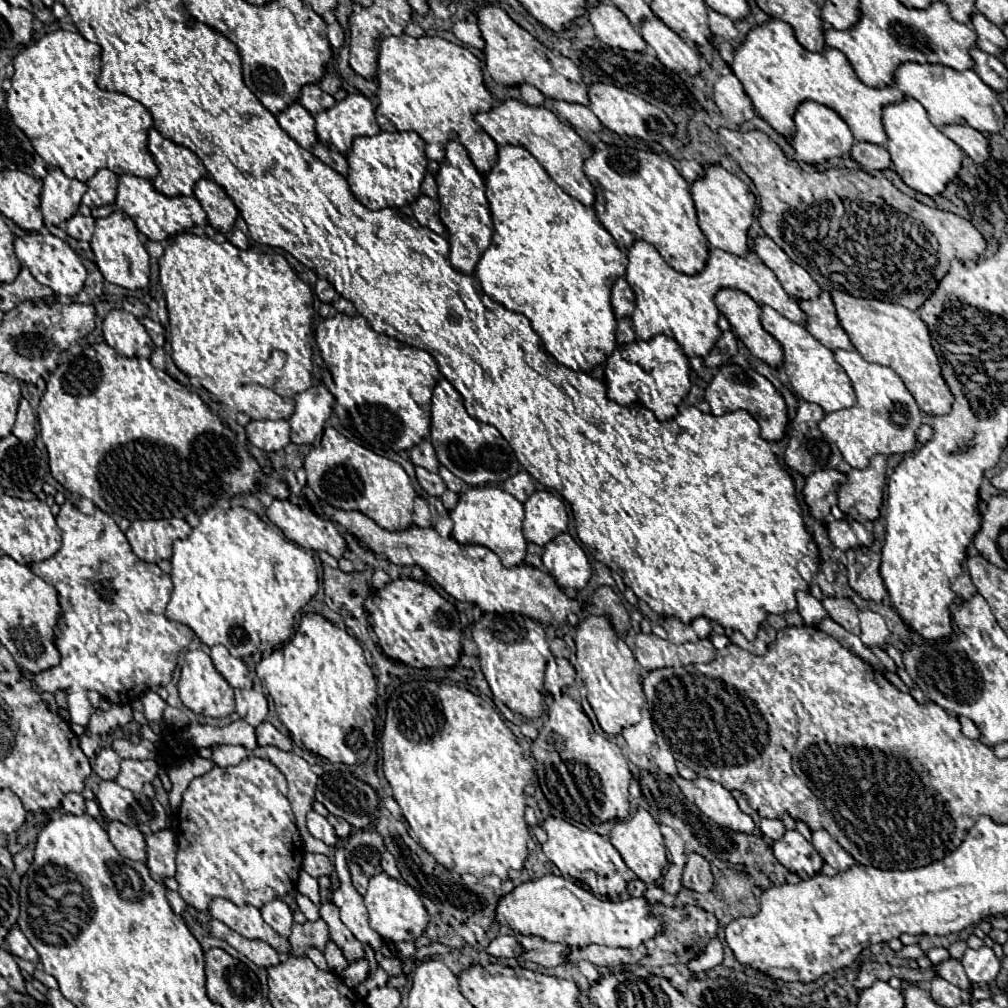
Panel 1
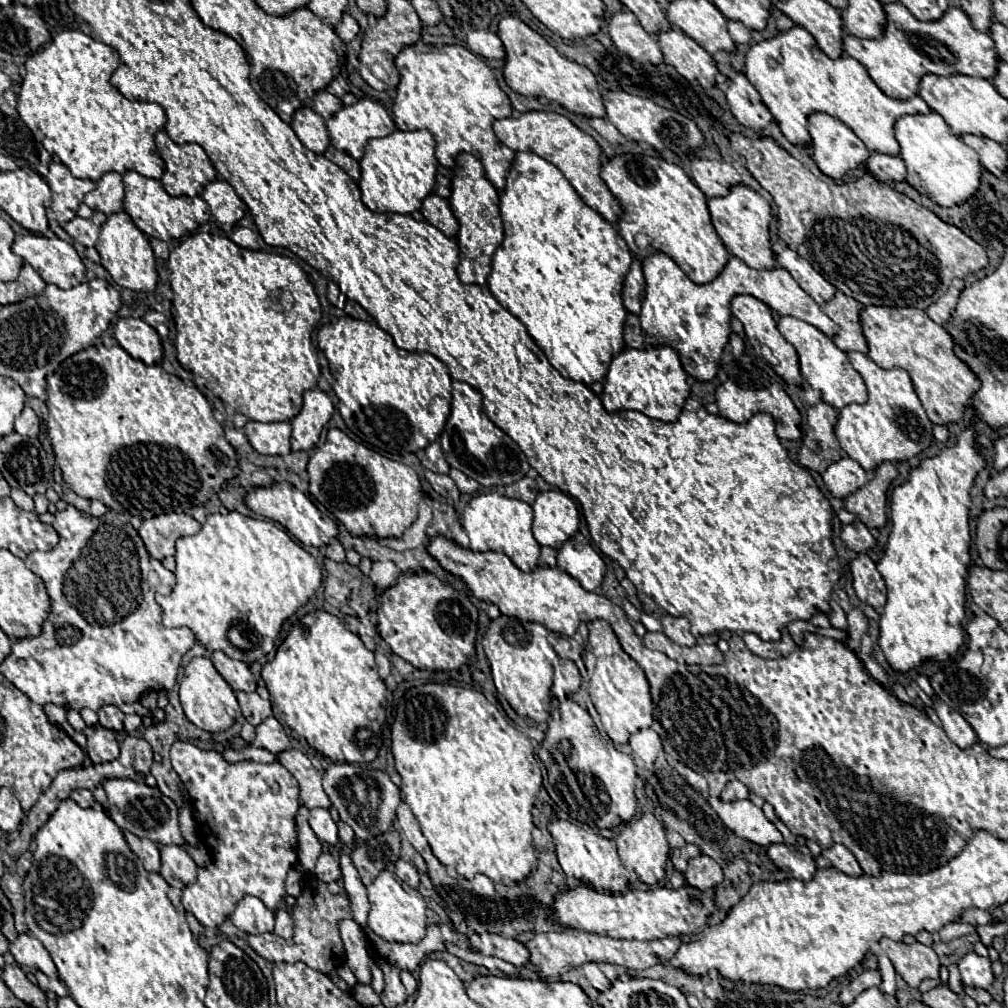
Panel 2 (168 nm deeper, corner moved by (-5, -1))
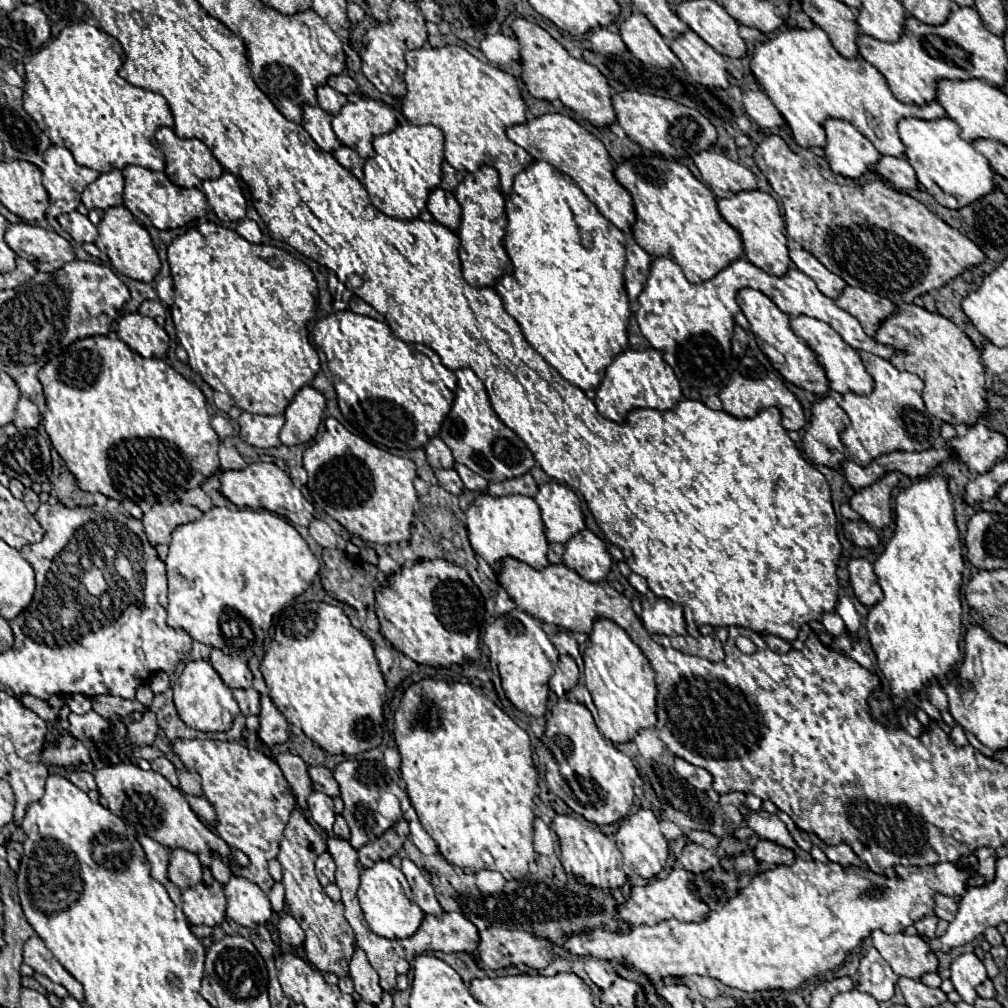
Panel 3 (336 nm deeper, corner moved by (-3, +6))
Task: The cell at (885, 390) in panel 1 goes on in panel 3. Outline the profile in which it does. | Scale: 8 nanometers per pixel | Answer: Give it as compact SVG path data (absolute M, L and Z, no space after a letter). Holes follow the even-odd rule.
M860 350L862 362L868 374L874 378L876 386L870 396L858 396L854 392L846 392L842 398L836 398L840 408L848 414L850 426L840 434L842 444L848 450L848 458L856 464L870 464L876 456L890 454L896 450L904 452L922 452L936 446L940 440L940 422L928 414L922 402L924 382L910 372L902 372L894 368L888 360L874 356L870 352Z

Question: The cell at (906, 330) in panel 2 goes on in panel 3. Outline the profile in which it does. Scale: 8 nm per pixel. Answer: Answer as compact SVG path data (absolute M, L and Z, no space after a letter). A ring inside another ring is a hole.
M898 304L896 314L878 328L876 340L904 352L892 356L890 362L898 370L916 374L924 382L922 398L932 416L952 426L974 426L978 418L986 414L986 372L980 362L980 350L954 322L916 304Z

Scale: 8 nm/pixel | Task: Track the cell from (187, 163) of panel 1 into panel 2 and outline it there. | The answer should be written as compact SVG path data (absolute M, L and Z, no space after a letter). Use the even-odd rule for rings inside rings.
M158 131L156 147L166 163L166 171L160 181L168 195L196 197L202 193L206 183L216 179L216 171L200 145L176 145L166 131Z

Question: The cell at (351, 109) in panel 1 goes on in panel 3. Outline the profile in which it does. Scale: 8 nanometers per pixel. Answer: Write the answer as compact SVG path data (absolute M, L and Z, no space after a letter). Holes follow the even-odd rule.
M366 96L358 102L348 102L336 116L332 116L332 130L338 140L356 150L362 158L374 156L372 140L392 132L396 126L396 110Z

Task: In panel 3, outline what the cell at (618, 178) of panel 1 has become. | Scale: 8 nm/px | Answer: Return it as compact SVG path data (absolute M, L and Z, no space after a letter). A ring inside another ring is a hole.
M638 156L618 164L614 176L634 198L634 240L648 254L666 256L676 262L692 284L714 278L744 254L742 238L720 216L716 196L684 164L660 156Z

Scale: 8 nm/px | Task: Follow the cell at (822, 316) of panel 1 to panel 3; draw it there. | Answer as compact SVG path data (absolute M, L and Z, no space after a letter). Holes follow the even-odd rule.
M852 286L844 288L836 304L858 318L868 336L874 336L878 326L896 312L896 304L892 300Z

